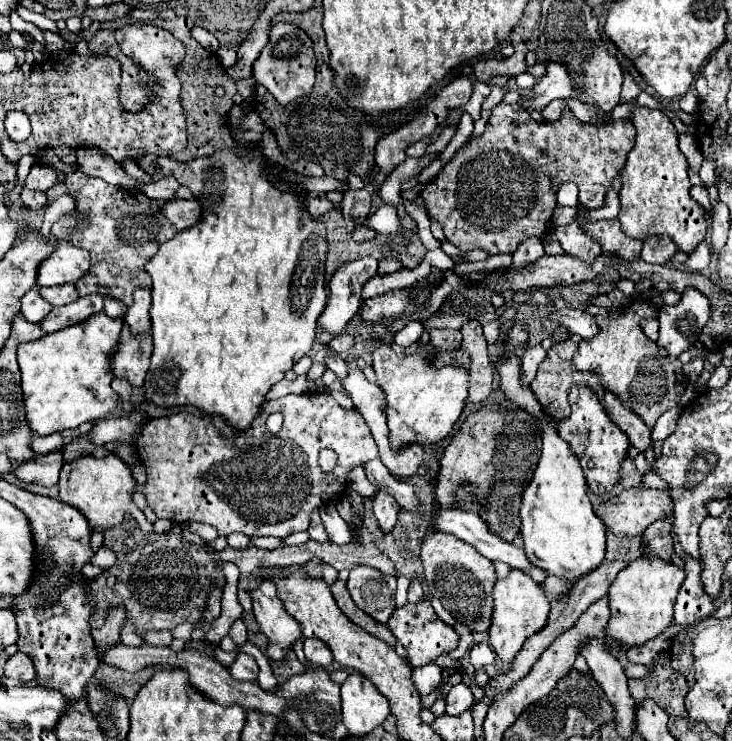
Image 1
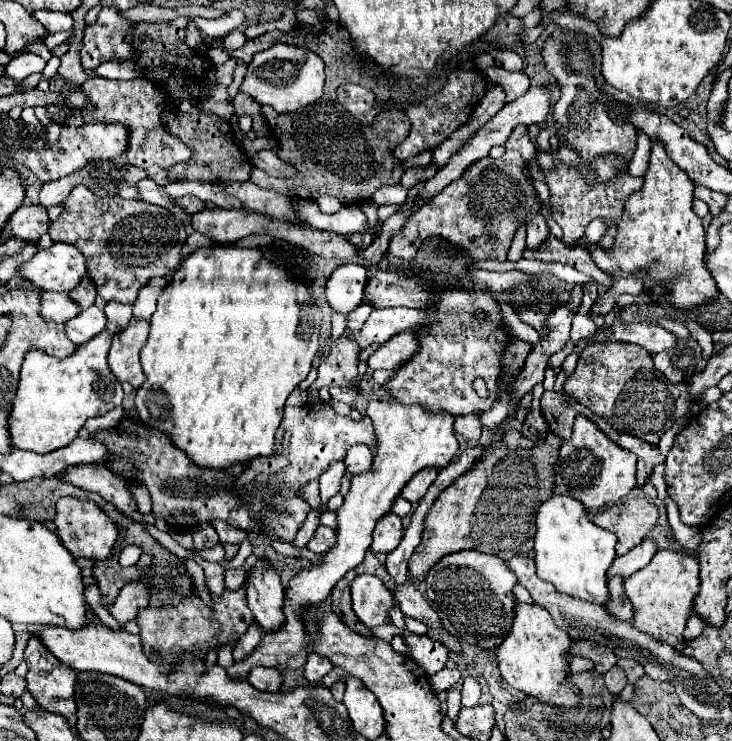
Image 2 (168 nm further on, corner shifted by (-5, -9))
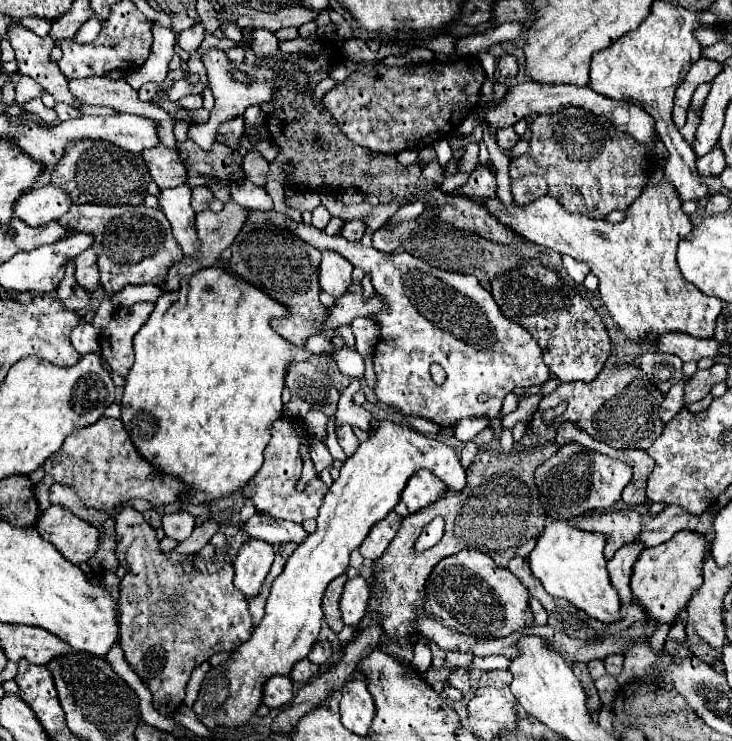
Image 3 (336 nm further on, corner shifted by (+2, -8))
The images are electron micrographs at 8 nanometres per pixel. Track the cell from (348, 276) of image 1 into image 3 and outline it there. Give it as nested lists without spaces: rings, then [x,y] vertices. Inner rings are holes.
[[[334,251],[322,253],[320,263],[320,287],[332,297],[344,295],[348,291],[348,285],[352,285],[352,265]]]

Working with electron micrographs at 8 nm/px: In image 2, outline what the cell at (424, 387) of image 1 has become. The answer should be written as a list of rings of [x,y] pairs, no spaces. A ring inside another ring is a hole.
[[[371,400],[367,406],[367,416],[373,422],[375,428],[375,454],[373,464],[367,472],[355,474],[351,478],[351,488],[341,504],[341,508],[335,510],[337,516],[337,542],[331,546],[329,552],[325,552],[321,558],[323,562],[311,562],[309,568],[303,568],[297,572],[285,590],[285,604],[283,614],[285,622],[279,630],[267,632],[259,646],[241,662],[235,662],[227,672],[245,672],[241,678],[235,680],[247,680],[249,672],[255,666],[267,666],[267,668],[287,668],[297,670],[307,662],[309,644],[305,640],[305,624],[303,624],[303,610],[311,606],[319,606],[327,600],[333,584],[337,584],[339,578],[343,578],[349,570],[359,566],[363,562],[365,552],[371,546],[371,534],[381,516],[391,512],[391,506],[395,504],[401,488],[423,468],[445,468],[457,454],[459,444],[453,434],[453,420],[451,414],[427,414],[419,406],[403,406],[395,400]]]

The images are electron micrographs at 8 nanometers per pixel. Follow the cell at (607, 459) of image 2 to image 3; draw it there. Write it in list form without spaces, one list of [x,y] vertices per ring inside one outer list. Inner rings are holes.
[[[576,441],[562,445],[546,463],[542,463],[536,473],[534,481],[540,491],[540,501],[552,519],[572,519],[584,515],[584,511],[592,509],[608,509],[612,507],[622,489],[630,483],[632,469],[620,459],[612,459],[604,453],[592,451]]]

